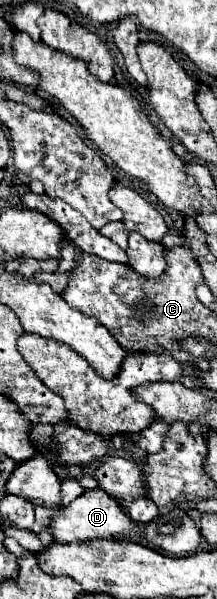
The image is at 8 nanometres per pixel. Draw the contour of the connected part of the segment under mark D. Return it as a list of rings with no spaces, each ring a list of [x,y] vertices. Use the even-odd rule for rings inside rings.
[[[93,489],[85,491],[73,503],[55,513],[49,523],[49,533],[57,543],[71,543],[71,541],[91,541],[91,539],[113,539],[119,535],[131,535],[141,531],[139,525],[127,517],[127,513],[119,507],[119,503],[113,497],[109,497],[101,489]]]

